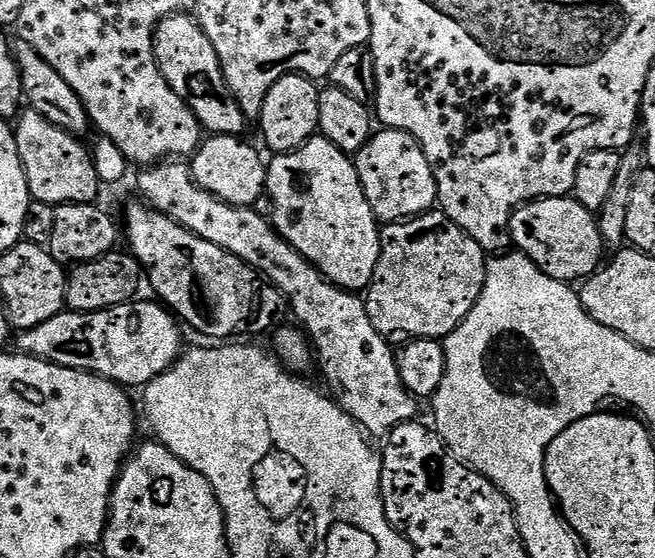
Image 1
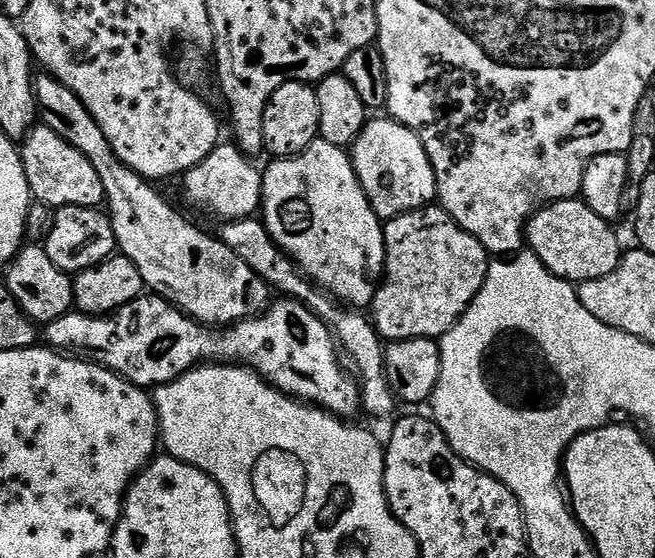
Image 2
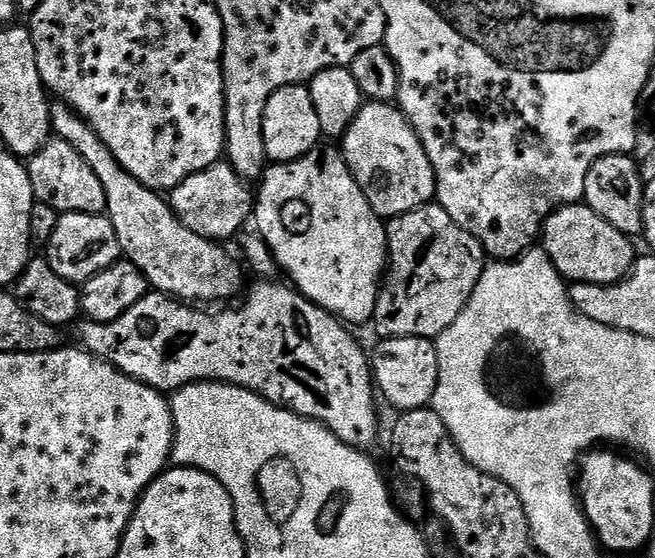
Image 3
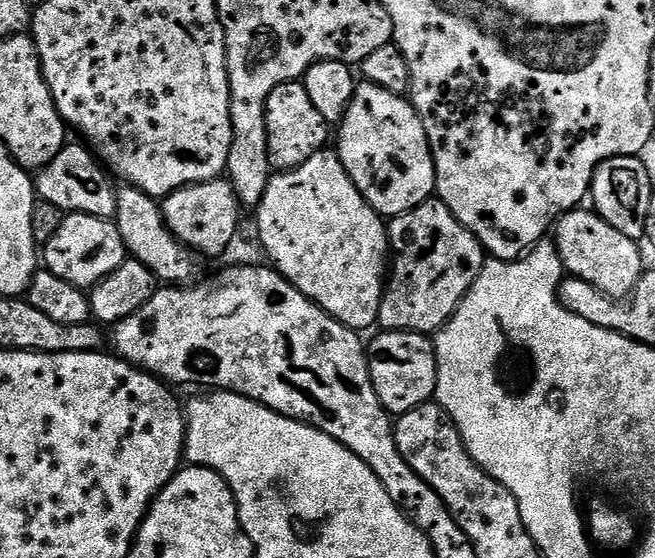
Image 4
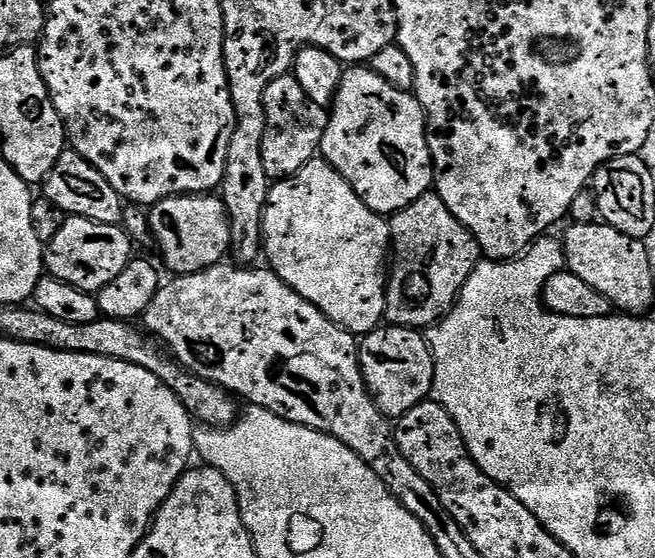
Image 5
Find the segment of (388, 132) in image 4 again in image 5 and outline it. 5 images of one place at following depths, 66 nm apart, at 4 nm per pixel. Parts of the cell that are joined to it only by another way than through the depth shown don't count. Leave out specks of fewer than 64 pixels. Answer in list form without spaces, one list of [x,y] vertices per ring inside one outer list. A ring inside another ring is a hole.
[[[371,66],[345,67],[344,77],[338,86],[336,96],[332,100],[328,125],[320,143],[319,155],[327,160],[330,166],[334,166],[334,170],[338,170],[338,174],[342,174],[342,178],[346,178],[346,182],[350,182],[350,186],[358,194],[358,198],[362,198],[362,202],[366,202],[366,206],[370,206],[370,210],[379,212],[385,218],[391,217],[393,212],[401,212],[403,208],[410,206],[410,202],[422,198],[430,191],[434,184],[432,155],[430,154],[430,146],[428,145],[428,121],[424,115],[424,108],[412,92],[403,92],[394,86],[390,86],[390,82],[386,82],[386,78],[378,75]]]

